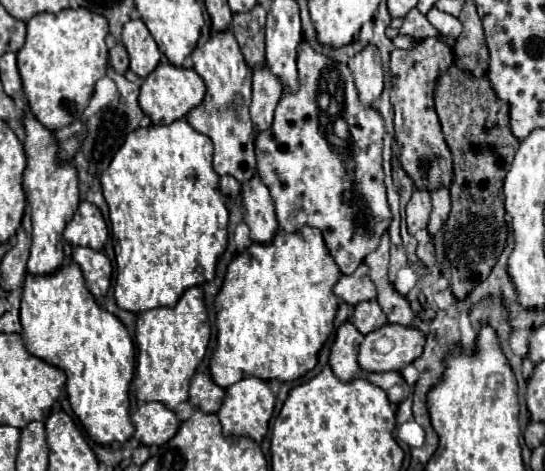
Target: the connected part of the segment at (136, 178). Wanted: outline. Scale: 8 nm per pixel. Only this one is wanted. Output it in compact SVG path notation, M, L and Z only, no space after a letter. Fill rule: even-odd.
M181 118L173 124L151 124L127 136L109 168L101 174L103 196L109 204L111 238L116 261L115 302L129 312L175 306L179 296L201 282L211 282L219 256L227 246L229 212L219 192L219 174L211 164L213 142Z

